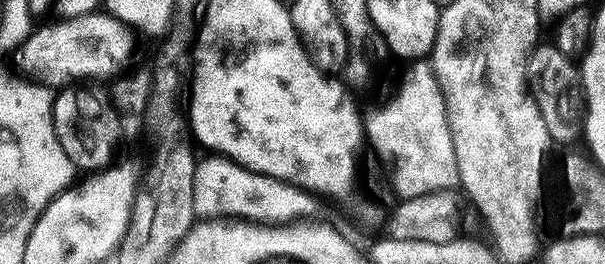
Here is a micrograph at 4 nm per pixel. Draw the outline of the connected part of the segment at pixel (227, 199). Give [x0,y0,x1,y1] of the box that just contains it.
[192,154,310,222]

